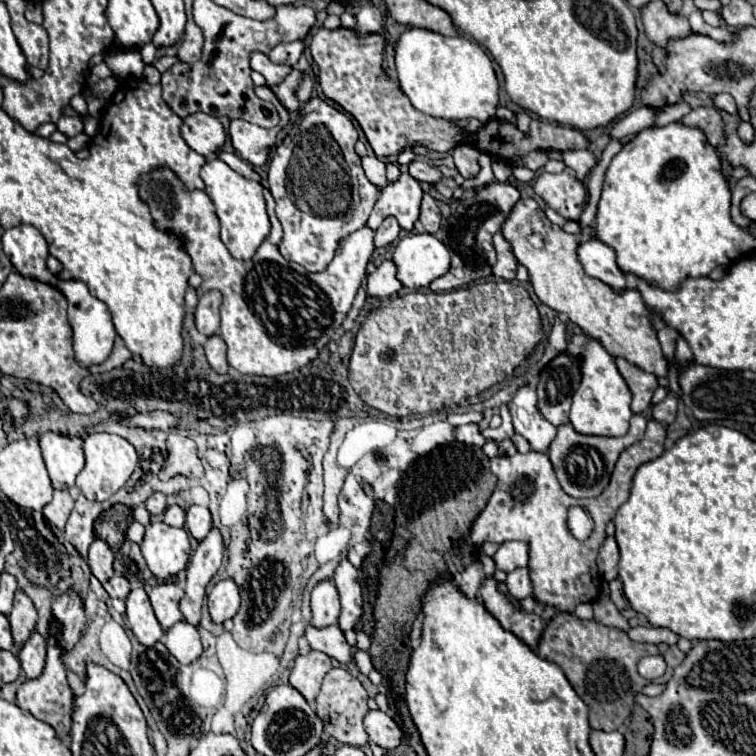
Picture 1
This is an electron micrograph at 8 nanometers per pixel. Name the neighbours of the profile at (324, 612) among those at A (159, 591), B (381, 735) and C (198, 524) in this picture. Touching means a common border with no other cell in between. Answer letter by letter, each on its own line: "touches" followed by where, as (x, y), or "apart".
A: apart
B: apart
C: apart

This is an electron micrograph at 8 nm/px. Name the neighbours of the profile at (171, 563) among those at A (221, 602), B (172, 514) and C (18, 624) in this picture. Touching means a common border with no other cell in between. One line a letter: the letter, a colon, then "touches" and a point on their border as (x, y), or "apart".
A: apart
B: touches (170, 525)
C: apart

